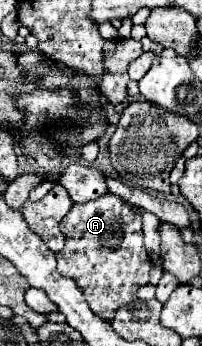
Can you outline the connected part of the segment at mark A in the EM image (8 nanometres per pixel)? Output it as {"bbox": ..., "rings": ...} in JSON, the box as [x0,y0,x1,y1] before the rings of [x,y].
{"bbox":[57,195,149,321],"rings":[[[101,195],[95,201],[75,203],[71,211],[61,219],[59,225],[61,233],[65,235],[65,247],[57,253],[57,271],[65,277],[77,281],[83,289],[87,303],[91,305],[93,313],[99,313],[103,319],[111,321],[115,311],[121,305],[131,303],[137,297],[137,289],[149,283],[149,255],[143,247],[143,229],[141,229],[141,215],[135,213],[127,203],[113,195]]]}

